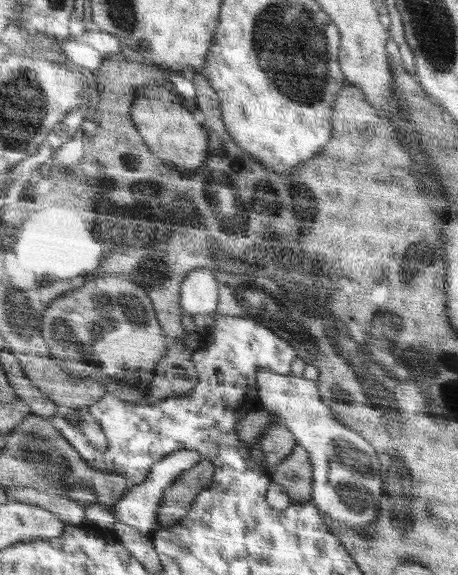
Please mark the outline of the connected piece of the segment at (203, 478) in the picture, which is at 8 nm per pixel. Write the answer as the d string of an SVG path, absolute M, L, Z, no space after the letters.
M202 459L167 487L158 507L160 528L172 528L185 517L197 495L212 485L214 469Z

